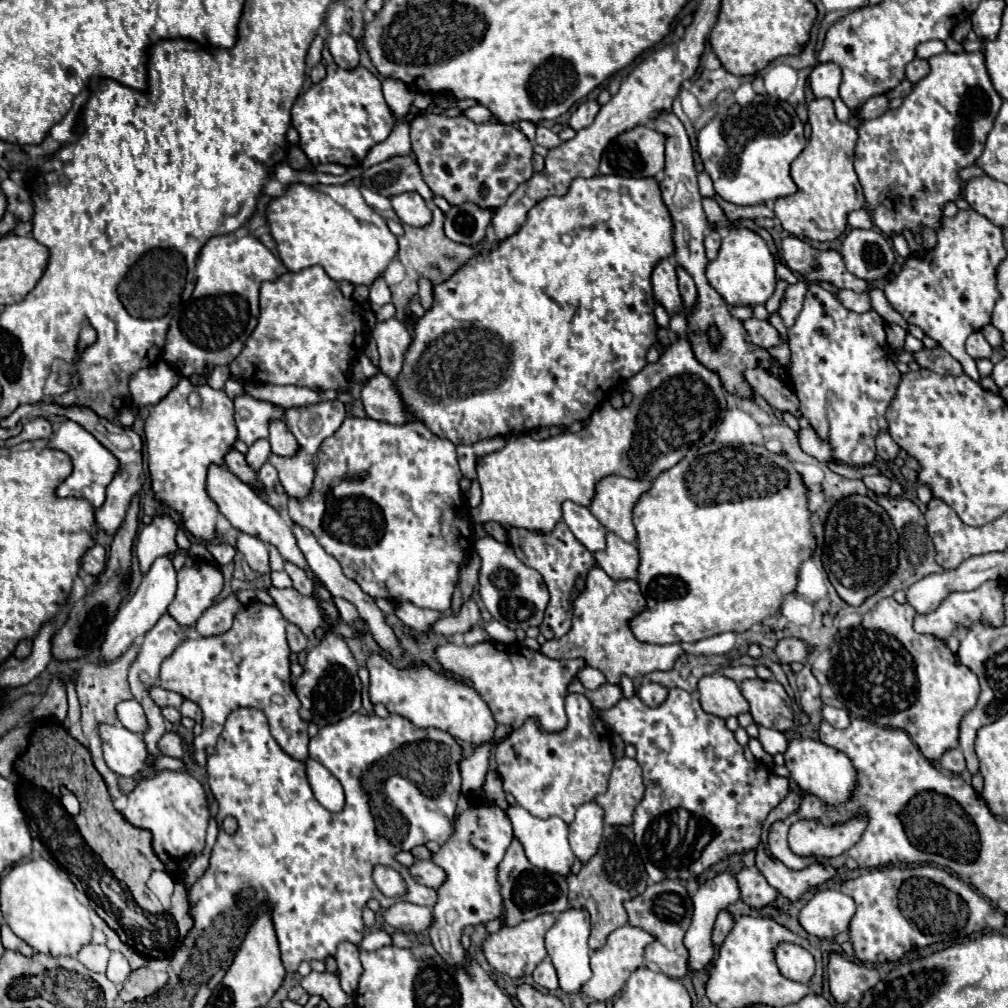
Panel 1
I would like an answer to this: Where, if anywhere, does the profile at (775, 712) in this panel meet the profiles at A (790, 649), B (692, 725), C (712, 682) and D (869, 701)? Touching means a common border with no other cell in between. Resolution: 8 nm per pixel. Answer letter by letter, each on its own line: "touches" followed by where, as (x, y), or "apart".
A: apart
B: apart
C: touches (744, 697)
D: apart

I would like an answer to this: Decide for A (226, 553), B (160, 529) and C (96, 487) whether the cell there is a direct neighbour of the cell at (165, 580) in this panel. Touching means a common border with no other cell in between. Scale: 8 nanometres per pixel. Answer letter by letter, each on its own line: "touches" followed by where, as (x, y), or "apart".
A: apart
B: touches (154, 560)
C: apart

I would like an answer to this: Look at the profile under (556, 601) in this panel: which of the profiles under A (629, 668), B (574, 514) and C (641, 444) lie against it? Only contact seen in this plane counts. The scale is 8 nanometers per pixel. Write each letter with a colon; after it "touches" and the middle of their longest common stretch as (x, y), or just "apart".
A: touches (571, 618)
B: touches (576, 538)
C: touches (535, 532)

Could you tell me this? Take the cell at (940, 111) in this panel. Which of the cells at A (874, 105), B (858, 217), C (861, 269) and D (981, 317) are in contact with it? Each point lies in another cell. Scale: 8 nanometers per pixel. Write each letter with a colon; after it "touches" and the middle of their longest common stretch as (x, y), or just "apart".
A: touches (878, 116)
B: touches (870, 216)
C: touches (884, 234)
D: touches (940, 223)

